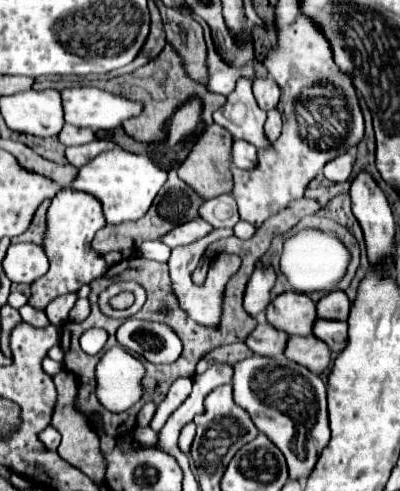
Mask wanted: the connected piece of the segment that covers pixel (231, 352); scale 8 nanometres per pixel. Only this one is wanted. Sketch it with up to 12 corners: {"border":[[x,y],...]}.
{"border":[[231,343],[209,351],[197,373],[205,373],[213,363],[237,363],[249,357],[245,343]]}

